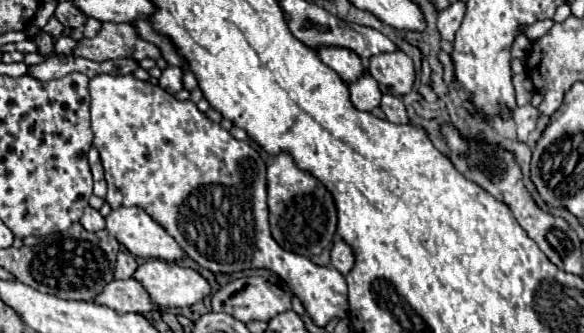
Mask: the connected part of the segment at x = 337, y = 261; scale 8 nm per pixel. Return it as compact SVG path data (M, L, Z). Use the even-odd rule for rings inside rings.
M339 239L333 245L333 249L331 249L331 263L343 275L347 275L353 269L353 265L355 265L355 253L353 253L353 249L343 239Z

